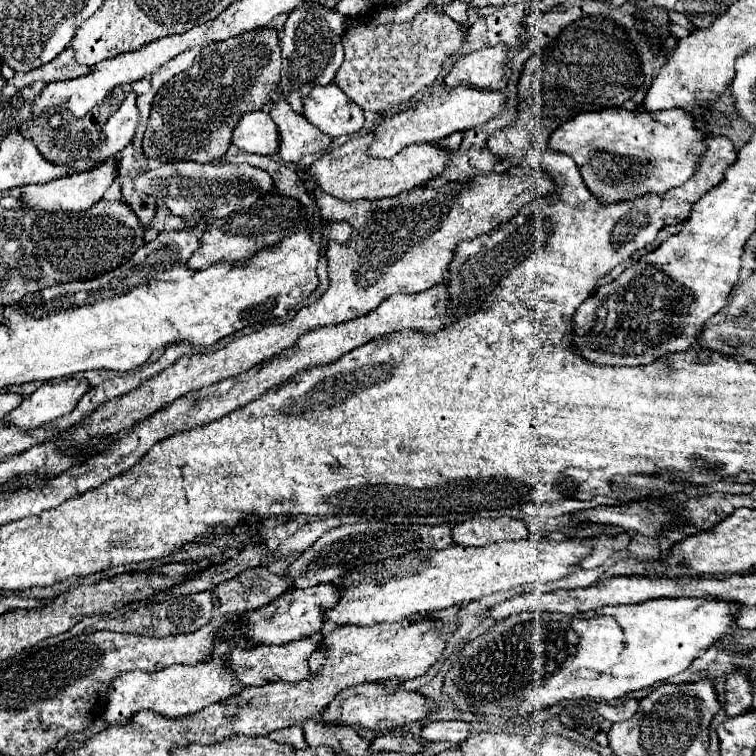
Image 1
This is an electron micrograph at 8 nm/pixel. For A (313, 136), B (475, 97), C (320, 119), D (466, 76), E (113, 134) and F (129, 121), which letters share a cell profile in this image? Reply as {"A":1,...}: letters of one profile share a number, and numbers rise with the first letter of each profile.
{"A":1,"B":2,"C":3,"D":4,"E":5,"F":5}

